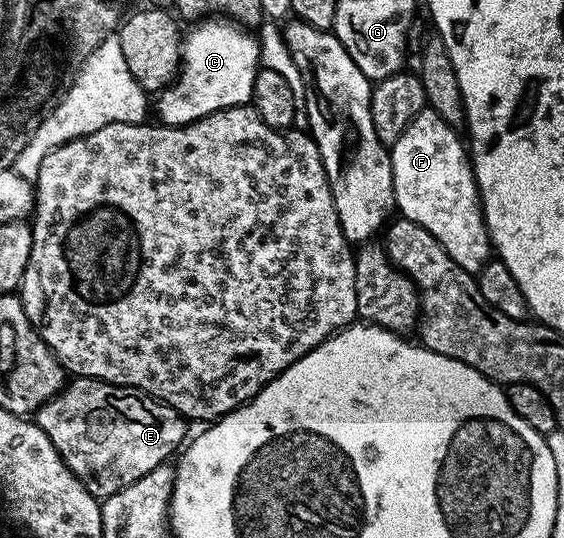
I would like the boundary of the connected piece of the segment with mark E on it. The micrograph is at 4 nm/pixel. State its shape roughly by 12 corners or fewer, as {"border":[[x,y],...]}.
{"border":[[74,377],[36,411],[99,499],[183,448],[187,418]]}

